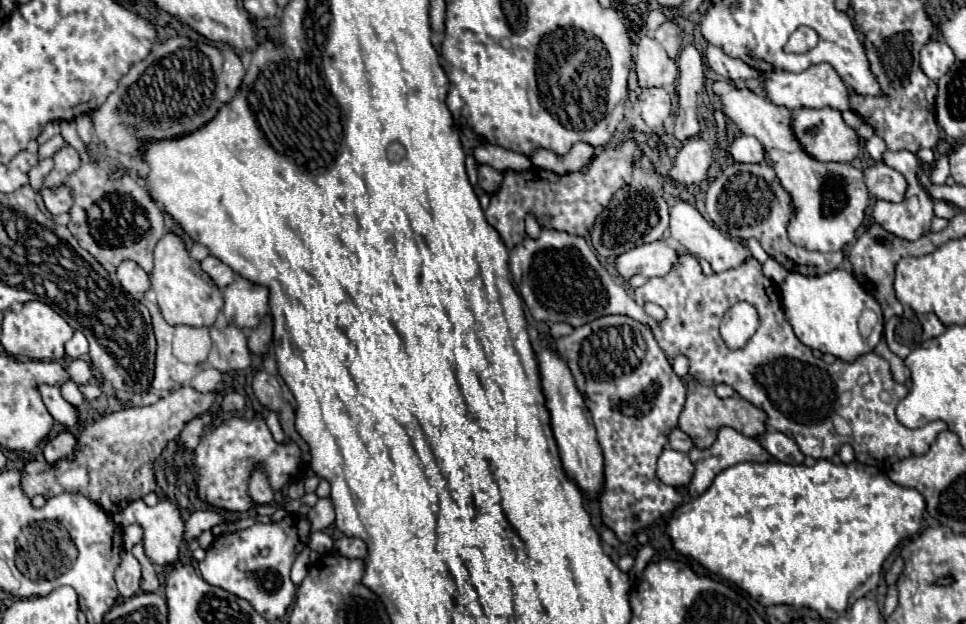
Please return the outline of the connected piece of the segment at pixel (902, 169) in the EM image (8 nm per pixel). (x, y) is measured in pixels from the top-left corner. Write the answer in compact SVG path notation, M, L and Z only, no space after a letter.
M885 151L883 153L883 163L905 175L907 181L917 181L915 171L917 171L917 157L911 151Z

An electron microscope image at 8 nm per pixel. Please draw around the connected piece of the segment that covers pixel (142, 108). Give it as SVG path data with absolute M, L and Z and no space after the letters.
M195 35L175 37L157 43L143 61L121 77L107 101L89 115L99 141L107 149L145 163L145 143L179 139L207 125L237 95L243 77L245 69L231 47L211 45Z

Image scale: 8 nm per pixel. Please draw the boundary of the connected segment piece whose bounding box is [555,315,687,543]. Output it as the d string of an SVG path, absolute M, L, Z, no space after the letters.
M605 315L585 323L571 335L559 337L555 341L555 349L567 361L577 389L585 395L585 405L591 411L593 425L597 429L597 441L605 457L605 481L599 493L603 523L615 531L621 543L627 543L633 535L637 535L639 529L647 529L655 521L673 513L683 503L683 495L677 487L659 481L655 475L655 461L667 443L669 431L677 427L687 389L669 365L651 329L627 315Z

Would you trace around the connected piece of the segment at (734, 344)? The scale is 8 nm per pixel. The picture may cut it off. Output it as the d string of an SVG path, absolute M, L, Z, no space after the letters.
M749 303L733 305L721 323L721 337L729 349L743 349L759 329L757 309Z

